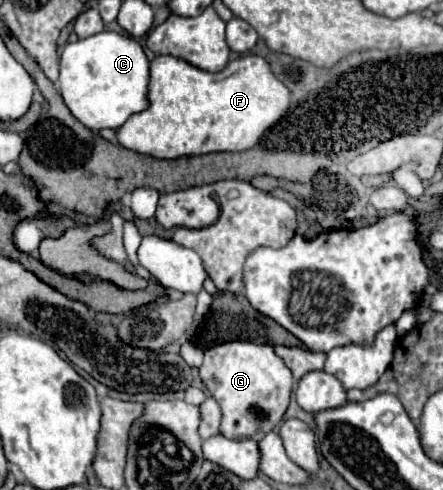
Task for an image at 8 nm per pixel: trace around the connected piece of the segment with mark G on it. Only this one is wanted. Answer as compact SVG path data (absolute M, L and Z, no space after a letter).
M240 340L216 344L206 350L200 376L222 408L220 434L226 438L252 438L260 442L268 430L274 430L282 422L290 404L292 374L274 354L272 346L258 346Z

